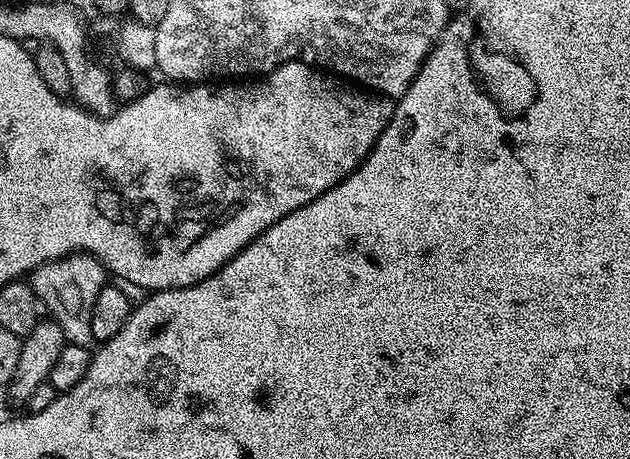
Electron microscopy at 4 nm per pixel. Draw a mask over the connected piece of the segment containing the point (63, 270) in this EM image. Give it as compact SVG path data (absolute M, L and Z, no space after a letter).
M74 252L60 260L51 260L38 265L30 273L30 283L40 299L43 311L51 319L62 326L62 334L69 344L82 344L85 346L93 343L90 330L90 314L94 314L94 298L105 286L106 273L103 264L83 252Z

